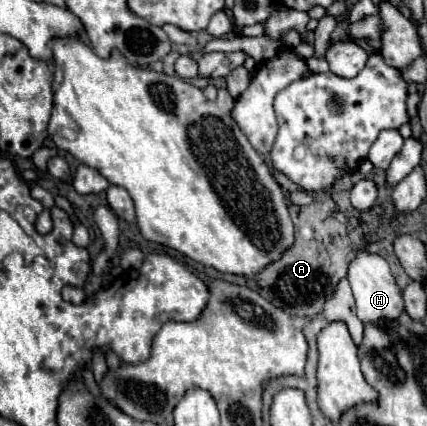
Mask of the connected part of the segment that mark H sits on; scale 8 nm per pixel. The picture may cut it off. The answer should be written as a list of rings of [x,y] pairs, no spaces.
[[[358,252],[356,260],[350,264],[348,280],[352,286],[352,294],[356,298],[358,318],[364,324],[390,324],[396,318],[400,318],[400,314],[404,312],[402,290],[398,288],[392,272],[388,268],[388,262],[384,258],[372,256],[368,252]]]

